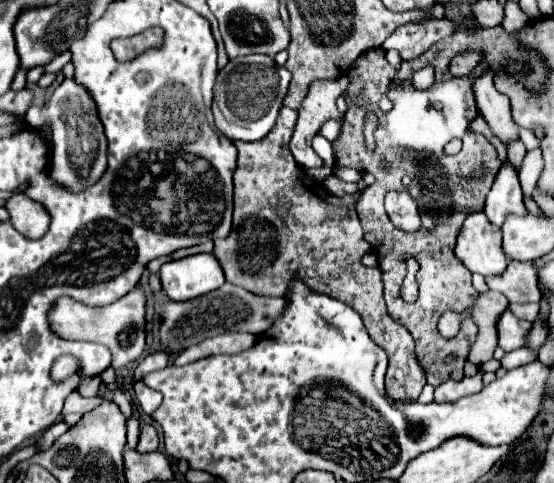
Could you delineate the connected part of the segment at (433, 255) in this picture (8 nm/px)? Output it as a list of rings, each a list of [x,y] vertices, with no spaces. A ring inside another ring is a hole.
[[[462,22],[460,24],[460,32],[456,32],[456,36],[452,36],[452,38],[448,38],[448,40],[442,40],[440,44],[436,44],[436,46],[432,46],[424,56],[420,56],[420,58],[416,58],[416,60],[408,60],[408,62],[402,62],[402,68],[400,70],[394,70],[392,72],[392,66],[388,64],[388,60],[384,58],[384,50],[382,48],[378,48],[378,50],[374,50],[374,52],[366,52],[364,56],[360,56],[360,60],[356,60],[356,64],[350,68],[350,72],[352,72],[352,84],[350,84],[350,94],[360,94],[360,96],[366,96],[366,100],[368,100],[368,106],[374,106],[374,112],[378,112],[378,116],[380,116],[380,128],[376,130],[376,148],[374,150],[368,150],[366,148],[366,142],[364,142],[364,136],[362,136],[362,122],[364,122],[364,108],[358,108],[358,106],[350,106],[350,110],[344,114],[344,124],[342,124],[342,136],[340,136],[340,140],[338,142],[334,142],[332,146],[334,146],[334,152],[336,152],[336,164],[338,166],[348,166],[348,168],[356,168],[358,172],[370,172],[370,174],[374,174],[376,176],[376,182],[370,186],[370,188],[366,188],[364,190],[364,194],[362,194],[362,198],[360,198],[360,204],[358,204],[358,216],[360,216],[360,222],[362,222],[362,228],[364,228],[364,240],[374,248],[374,252],[378,254],[378,268],[382,270],[382,278],[384,278],[384,300],[386,300],[386,306],[388,306],[388,314],[396,320],[396,322],[400,322],[402,326],[406,326],[408,328],[408,332],[412,334],[412,338],[414,338],[414,342],[416,342],[416,358],[418,358],[418,362],[420,362],[420,366],[424,368],[424,372],[426,372],[426,378],[428,378],[428,384],[432,384],[434,388],[436,386],[440,386],[442,382],[446,382],[446,380],[462,380],[464,378],[464,372],[462,372],[462,368],[464,368],[464,362],[466,362],[466,358],[468,358],[468,352],[470,352],[470,346],[474,344],[474,340],[476,340],[476,334],[478,334],[478,326],[474,324],[474,320],[472,318],[466,318],[464,322],[462,322],[462,330],[460,330],[460,334],[456,336],[456,338],[450,338],[450,340],[446,340],[446,338],[442,338],[440,334],[438,334],[438,330],[436,330],[436,324],[438,324],[438,318],[446,312],[446,310],[452,310],[452,312],[464,312],[466,308],[470,308],[470,306],[474,306],[474,302],[476,302],[476,298],[478,298],[478,292],[474,290],[474,286],[472,286],[472,274],[468,272],[468,268],[464,268],[464,264],[454,256],[454,246],[456,246],[456,238],[458,238],[458,232],[460,232],[460,228],[462,228],[462,222],[464,222],[464,218],[468,216],[468,212],[480,212],[482,208],[484,208],[484,200],[486,200],[486,194],[490,192],[490,188],[492,188],[492,182],[494,182],[494,176],[496,176],[496,172],[498,172],[498,168],[500,168],[500,164],[498,164],[498,154],[496,154],[496,150],[492,150],[492,144],[482,136],[482,134],[474,134],[474,132],[470,132],[468,130],[468,124],[470,124],[470,120],[474,120],[474,116],[476,116],[476,100],[474,100],[474,96],[472,96],[472,80],[476,78],[476,76],[480,76],[480,72],[482,72],[482,66],[492,66],[494,70],[498,68],[498,66],[502,66],[502,60],[506,58],[506,54],[514,54],[514,56],[518,56],[518,58],[522,58],[522,54],[524,52],[516,52],[516,42],[512,40],[512,34],[506,34],[504,30],[502,30],[502,26],[496,26],[496,28],[476,28],[478,24],[476,22]],[[470,28],[476,28],[476,32],[474,34],[470,34]],[[460,52],[482,52],[484,54],[484,64],[482,66],[478,66],[476,68],[476,74],[470,74],[470,76],[462,76],[462,78],[456,78],[456,76],[452,76],[450,72],[448,72],[448,66],[450,66],[450,60],[456,56],[456,54],[460,54]],[[428,62],[432,62],[434,66],[436,66],[436,82],[434,82],[434,86],[430,88],[430,90],[426,90],[426,92],[418,92],[418,90],[414,90],[412,88],[412,72],[416,72],[418,68],[422,68],[424,64],[428,64]],[[394,78],[398,78],[400,80],[400,84],[398,84],[398,88],[390,88],[392,86],[392,80]],[[382,96],[388,96],[392,102],[394,102],[394,108],[388,112],[388,114],[384,114],[380,108],[378,108],[378,102],[380,102],[380,98]],[[454,138],[460,138],[462,140],[462,150],[458,152],[458,154],[454,154],[454,156],[450,156],[450,154],[446,154],[444,152],[444,146],[450,142],[450,140],[454,140]],[[380,160],[390,160],[392,162],[392,170],[390,172],[384,172],[380,166],[378,166],[378,162]],[[478,168],[486,168],[488,172],[482,176],[482,178],[478,178],[478,180],[474,180],[474,170],[478,170]],[[402,176],[412,176],[412,186],[410,188],[406,188],[408,192],[410,192],[410,196],[418,202],[418,208],[420,208],[420,214],[422,214],[422,228],[418,230],[418,232],[412,232],[412,234],[406,234],[406,232],[402,232],[402,230],[396,230],[394,226],[392,226],[392,222],[390,222],[390,218],[388,218],[388,214],[386,214],[386,210],[384,210],[384,196],[386,196],[386,192],[390,192],[390,190],[404,190],[404,186],[402,186]],[[410,256],[414,256],[416,260],[418,260],[418,264],[420,264],[420,270],[416,272],[416,282],[418,282],[418,290],[420,290],[420,296],[418,296],[418,300],[414,302],[414,304],[408,304],[408,302],[404,302],[402,300],[402,296],[400,296],[400,286],[402,286],[402,280],[404,280],[404,276],[406,276],[406,260],[410,258]],[[450,354],[456,354],[456,358],[452,360],[452,362],[448,362],[446,364],[446,356],[450,356]]]

